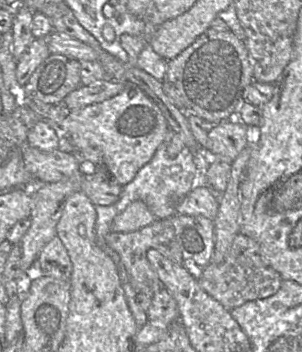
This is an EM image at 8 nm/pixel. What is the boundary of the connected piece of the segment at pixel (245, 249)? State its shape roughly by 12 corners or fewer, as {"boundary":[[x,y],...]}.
{"boundary":[[242,234],[197,280],[227,310],[272,296],[283,281]]}

